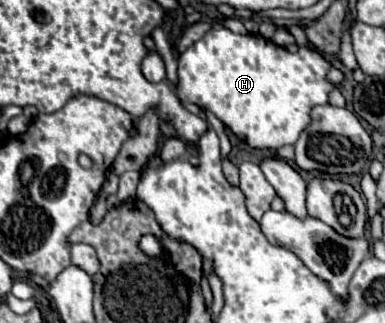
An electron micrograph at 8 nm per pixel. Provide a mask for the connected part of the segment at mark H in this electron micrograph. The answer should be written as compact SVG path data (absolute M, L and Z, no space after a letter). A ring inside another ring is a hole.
M211 28L179 56L177 96L211 110L241 142L251 148L277 150L299 140L299 134L311 124L311 110L315 106L329 104L329 92L335 88L327 80L329 68L331 62L311 46L299 46L297 52L289 52L261 34L235 34L227 28Z

